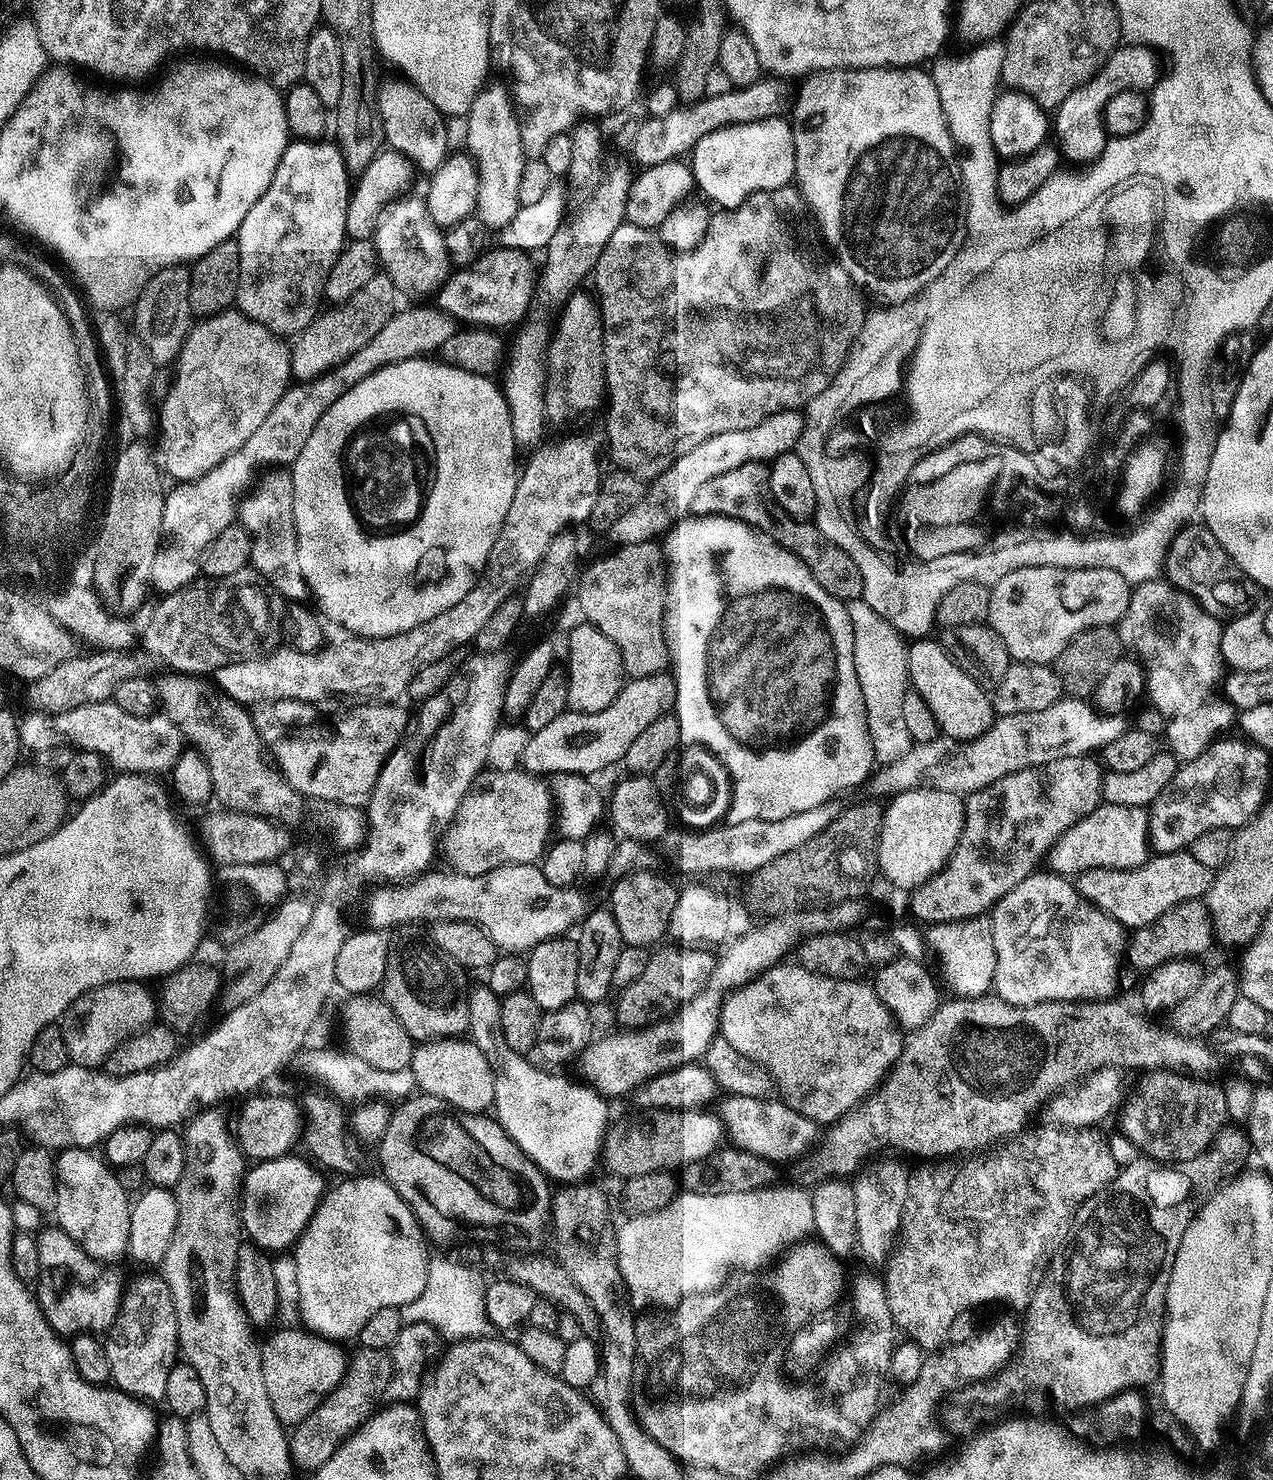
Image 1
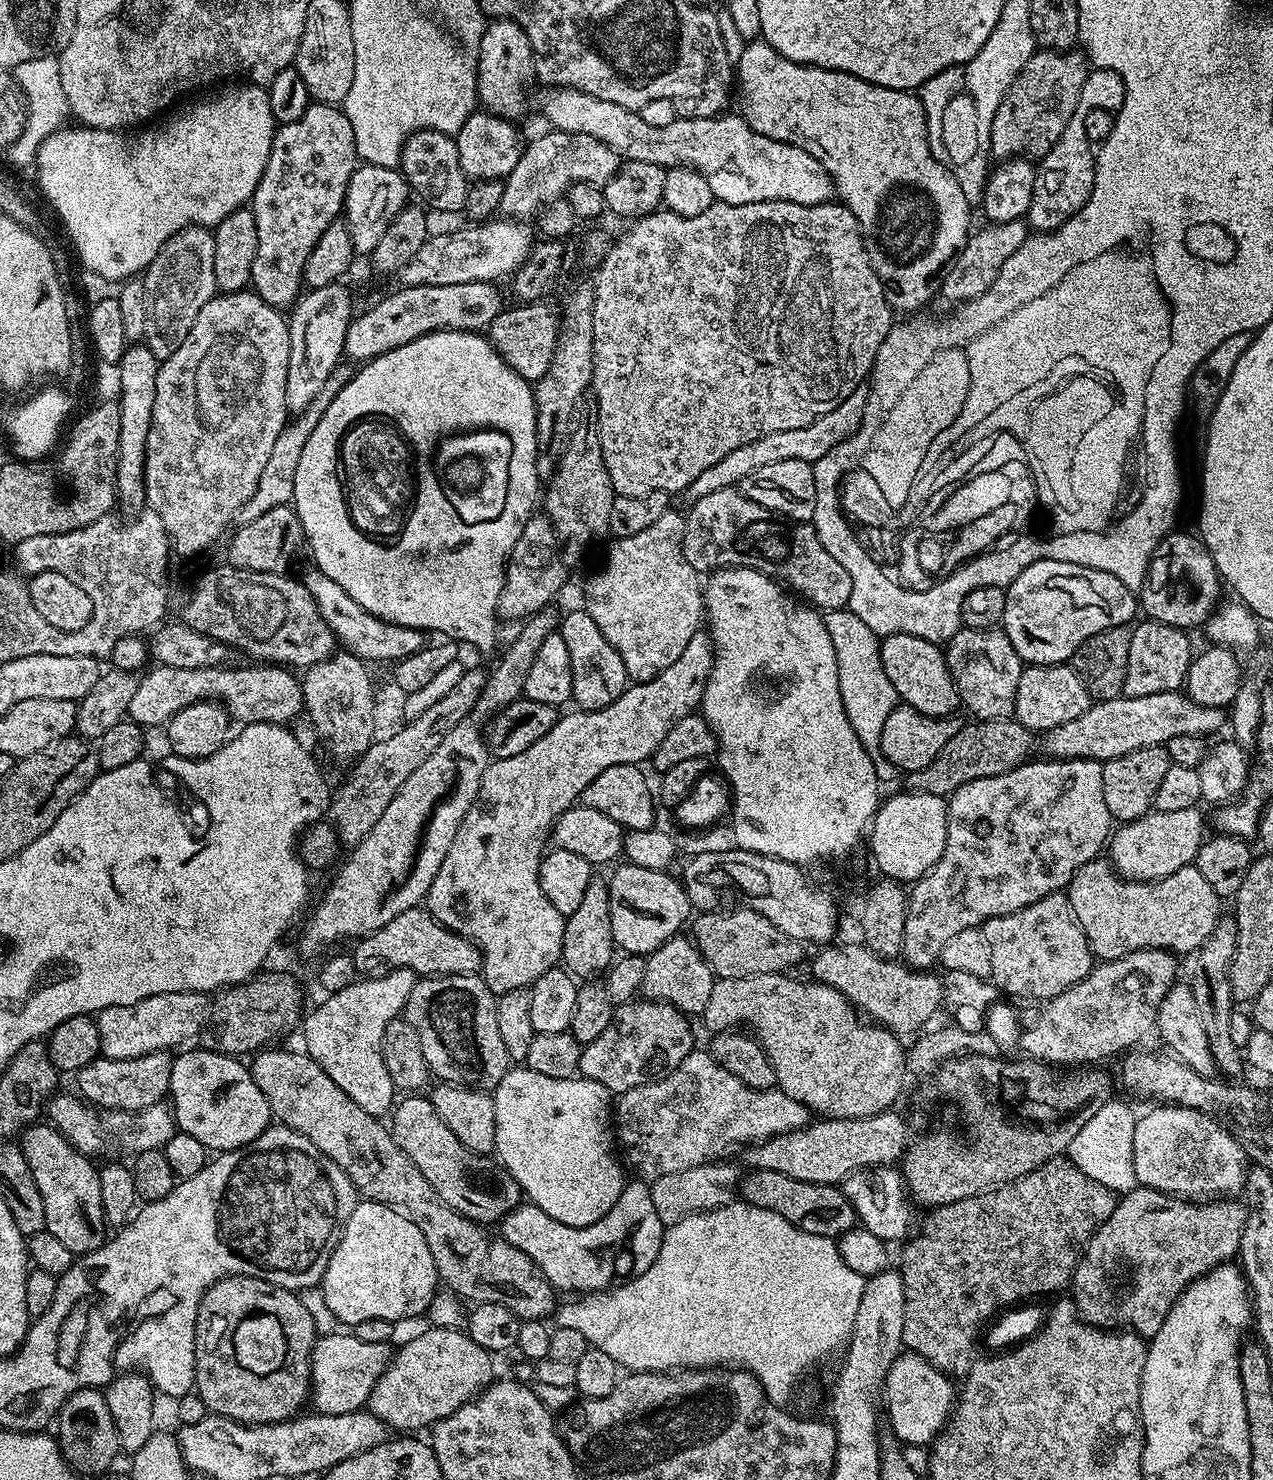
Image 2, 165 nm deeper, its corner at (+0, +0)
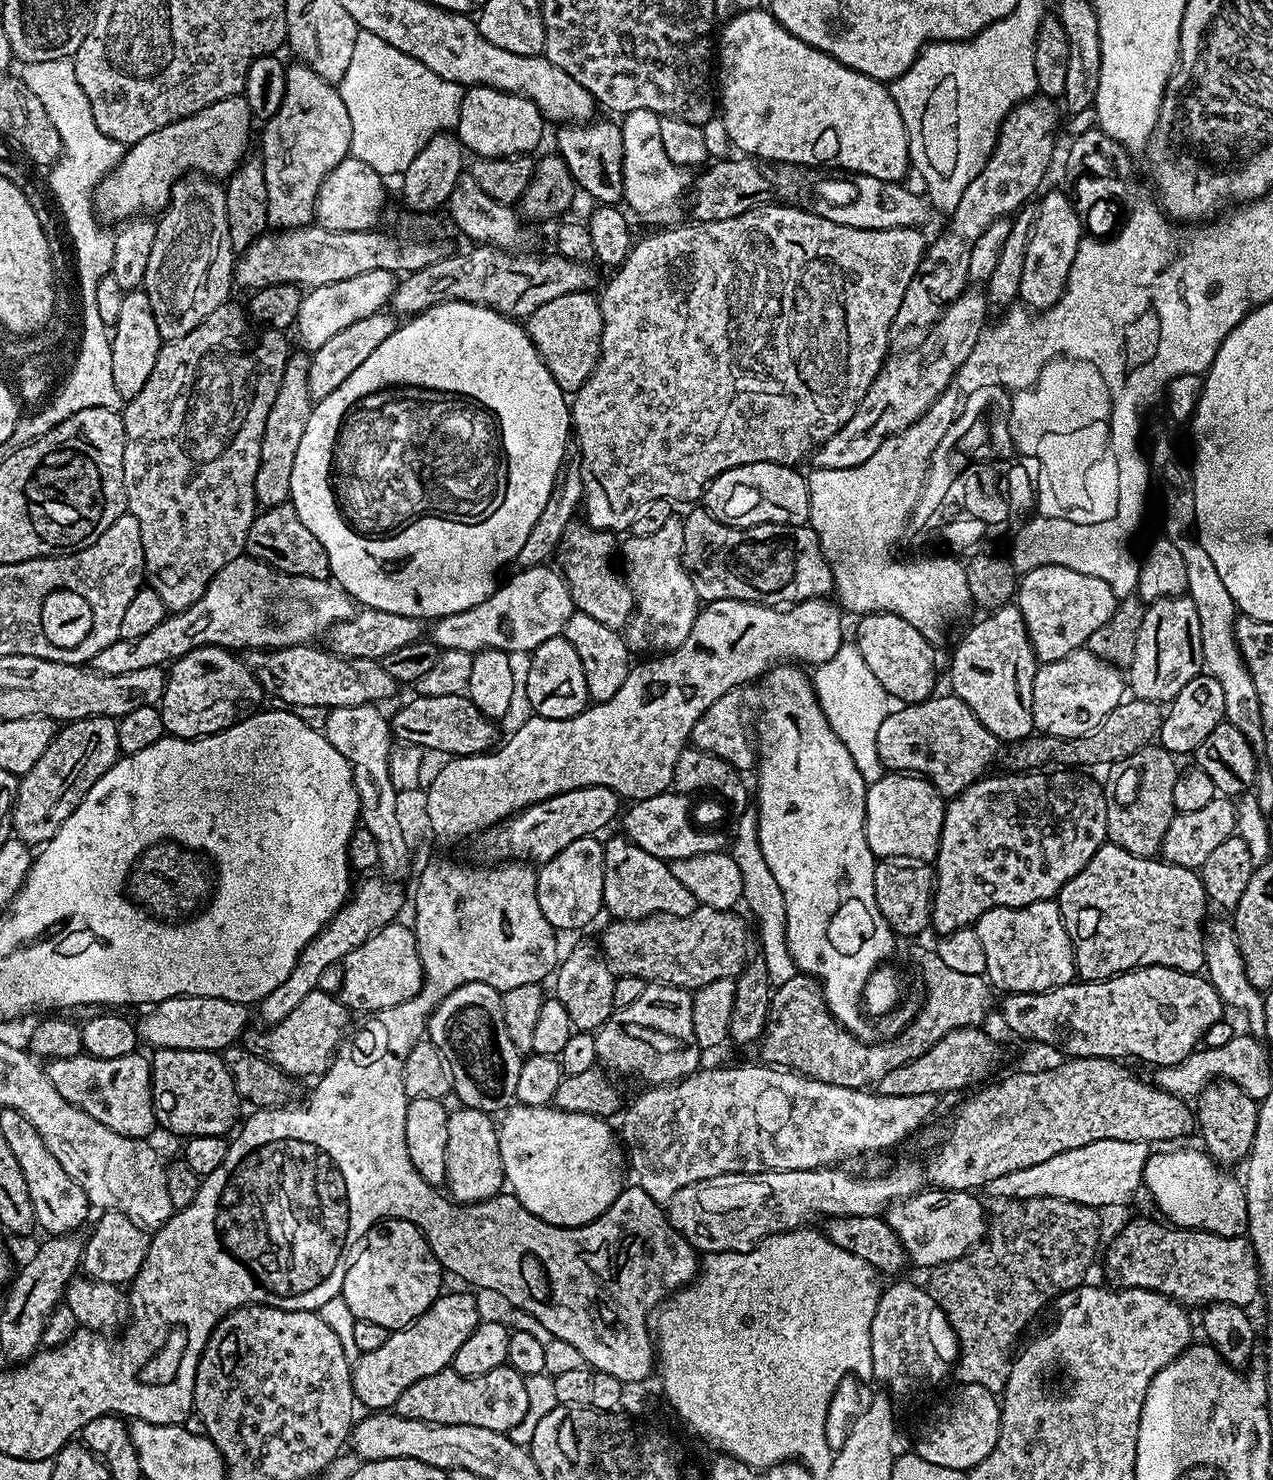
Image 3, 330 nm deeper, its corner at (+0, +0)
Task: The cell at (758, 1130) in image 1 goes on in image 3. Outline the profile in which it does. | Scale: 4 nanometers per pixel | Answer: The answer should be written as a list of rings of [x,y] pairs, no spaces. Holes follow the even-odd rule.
[[[935,1186],[921,1190],[904,1200],[895,1200],[886,1209],[890,1230],[898,1234],[904,1255],[920,1268],[931,1270],[940,1264],[962,1258],[985,1239],[989,1221],[984,1220],[984,1208],[979,1195],[972,1192],[948,1192]]]

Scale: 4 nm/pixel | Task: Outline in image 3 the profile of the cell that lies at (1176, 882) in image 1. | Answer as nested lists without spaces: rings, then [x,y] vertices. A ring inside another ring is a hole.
[[[1106,842],[1096,851],[1094,858],[1090,858],[1090,862],[1086,862],[1086,866],[1082,866],[1082,870],[1078,870],[1078,874],[1074,874],[1074,878],[1070,878],[1064,883],[1058,897],[1058,903],[1064,925],[1070,934],[1070,942],[1076,959],[1076,974],[1081,981],[1109,980],[1111,976],[1117,976],[1120,972],[1133,972],[1136,968],[1145,968],[1146,966],[1166,966],[1167,968],[1176,968],[1180,972],[1194,973],[1199,973],[1204,967],[1204,941],[1206,939],[1204,915],[1207,914],[1208,908],[1210,909],[1210,901],[1200,881],[1199,871],[1195,868],[1169,864],[1163,858],[1135,856],[1122,850],[1122,846]]]

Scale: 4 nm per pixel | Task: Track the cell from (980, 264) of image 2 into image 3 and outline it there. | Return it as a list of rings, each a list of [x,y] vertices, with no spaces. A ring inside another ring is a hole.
[[[966,290],[945,308],[939,320],[923,333],[924,341],[917,348],[885,359],[850,422],[846,422],[812,453],[810,464],[813,469],[838,470],[839,467],[862,466],[862,462],[882,446],[882,442],[903,434],[911,424],[918,422],[918,418],[922,418],[922,414],[926,414],[926,410],[930,410],[932,403],[943,394],[946,386],[950,386],[954,374],[976,348],[986,327],[990,311],[987,295],[983,291],[972,291]]]

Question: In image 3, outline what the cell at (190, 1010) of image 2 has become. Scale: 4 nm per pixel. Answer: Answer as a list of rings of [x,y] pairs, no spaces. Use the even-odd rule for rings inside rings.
[[[175,996],[155,1005],[145,1011],[141,1020],[138,1020],[138,1036],[141,1041],[149,1044],[149,1049],[177,1048],[178,1050],[202,1050],[203,1052],[223,1053],[224,1049],[231,1048],[244,1032],[248,1024],[249,1005],[230,1002],[226,998],[210,998],[209,996]]]

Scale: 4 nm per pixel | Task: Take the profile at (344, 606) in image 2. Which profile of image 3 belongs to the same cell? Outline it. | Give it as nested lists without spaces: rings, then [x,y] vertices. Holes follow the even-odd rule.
[[[539,564],[533,568],[516,570],[516,573],[505,584],[503,581],[492,596],[486,598],[486,602],[478,602],[478,606],[470,610],[462,610],[458,614],[446,614],[431,621],[430,639],[432,644],[441,651],[466,650],[475,654],[483,652],[486,648],[493,648],[509,654],[517,654],[516,652],[531,654],[538,646],[542,646],[542,642],[563,633],[566,622],[570,622],[573,611],[572,591],[567,581],[564,580],[563,572],[548,564]]]

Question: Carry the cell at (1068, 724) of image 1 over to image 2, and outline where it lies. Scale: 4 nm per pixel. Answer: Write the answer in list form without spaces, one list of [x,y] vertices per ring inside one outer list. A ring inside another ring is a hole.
[[[1183,691],[1163,692],[1162,694],[1150,694],[1149,696],[1126,696],[1119,700],[1101,700],[1093,703],[1074,722],[1062,722],[1062,726],[1054,726],[1043,733],[1038,740],[1045,757],[1057,760],[1098,760],[1106,761],[1118,758],[1122,754],[1130,754],[1130,750],[1142,750],[1150,746],[1166,746],[1170,738],[1178,738],[1182,734],[1190,734],[1207,738],[1211,732],[1216,732],[1220,727],[1225,727],[1226,712],[1224,708],[1211,708],[1194,702]]]

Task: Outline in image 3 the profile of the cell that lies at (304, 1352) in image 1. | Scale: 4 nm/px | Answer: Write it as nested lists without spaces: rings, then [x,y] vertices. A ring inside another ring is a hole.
[[[452,1292],[440,1295],[437,1300],[428,1307],[417,1319],[415,1324],[408,1324],[399,1330],[389,1331],[386,1342],[378,1347],[378,1350],[359,1353],[358,1359],[352,1364],[352,1389],[357,1401],[365,1404],[368,1410],[392,1410],[395,1409],[398,1398],[402,1398],[402,1390],[406,1386],[414,1386],[422,1378],[430,1378],[430,1374],[438,1374],[441,1370],[451,1365],[454,1354],[474,1334],[474,1330],[480,1325],[482,1313],[476,1305],[476,1300],[471,1296],[473,1293]]]

